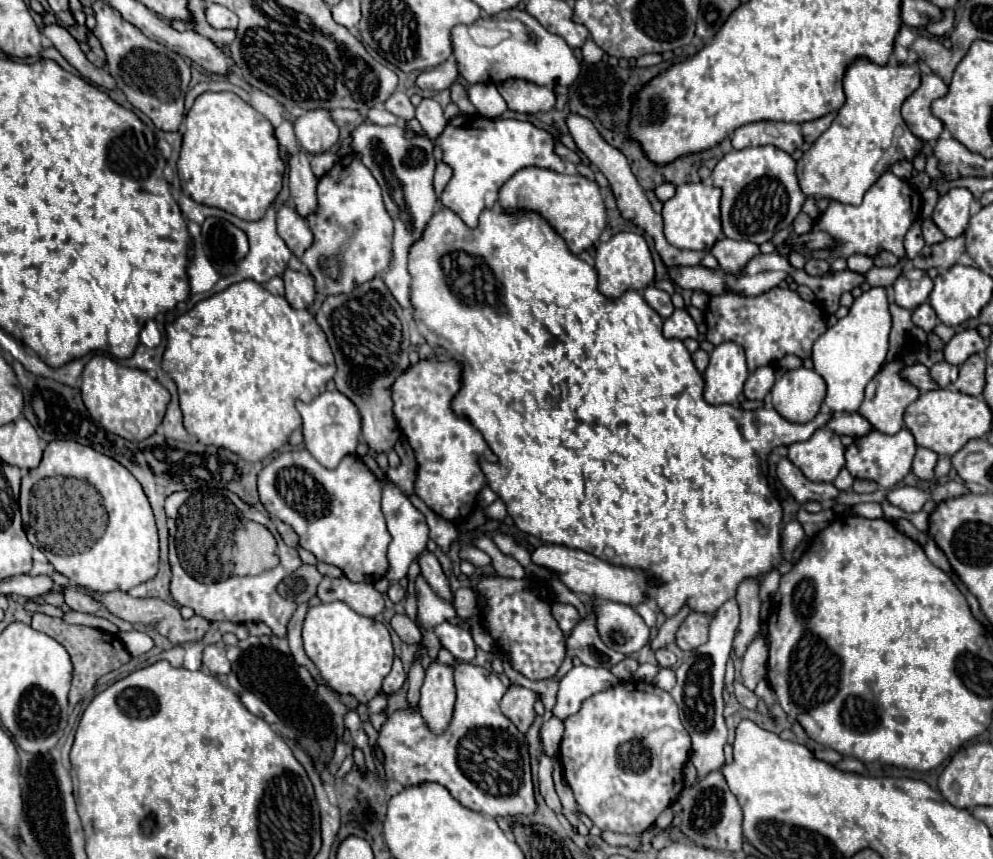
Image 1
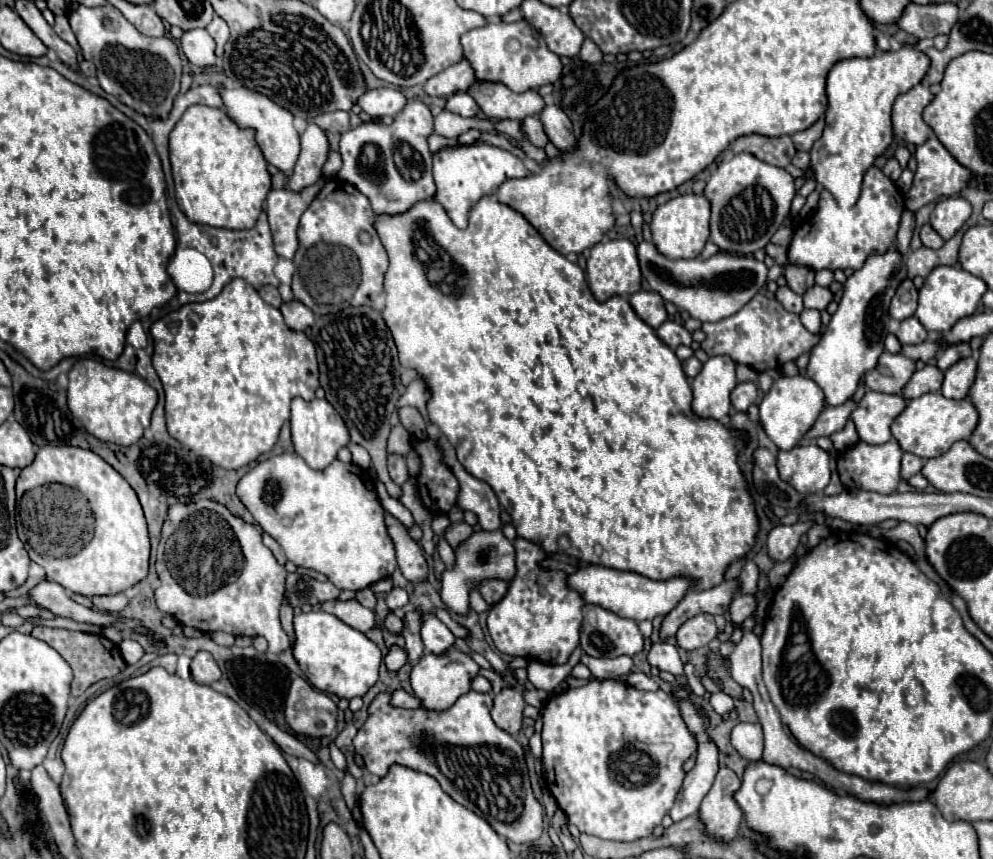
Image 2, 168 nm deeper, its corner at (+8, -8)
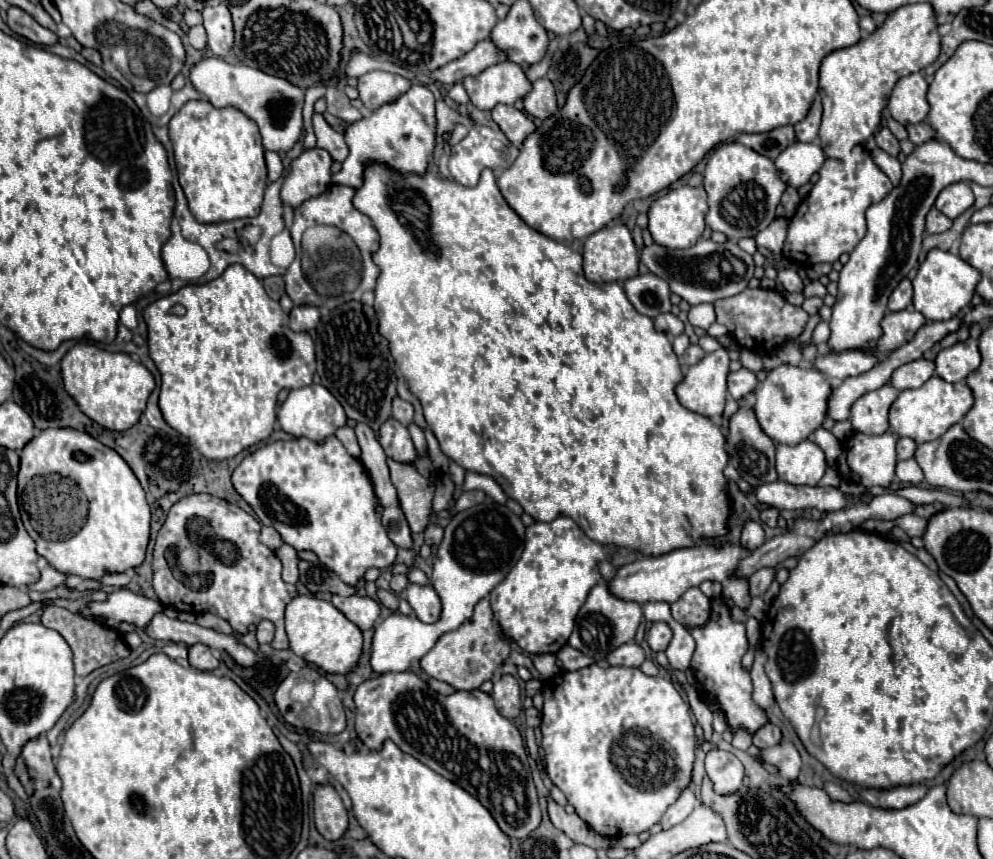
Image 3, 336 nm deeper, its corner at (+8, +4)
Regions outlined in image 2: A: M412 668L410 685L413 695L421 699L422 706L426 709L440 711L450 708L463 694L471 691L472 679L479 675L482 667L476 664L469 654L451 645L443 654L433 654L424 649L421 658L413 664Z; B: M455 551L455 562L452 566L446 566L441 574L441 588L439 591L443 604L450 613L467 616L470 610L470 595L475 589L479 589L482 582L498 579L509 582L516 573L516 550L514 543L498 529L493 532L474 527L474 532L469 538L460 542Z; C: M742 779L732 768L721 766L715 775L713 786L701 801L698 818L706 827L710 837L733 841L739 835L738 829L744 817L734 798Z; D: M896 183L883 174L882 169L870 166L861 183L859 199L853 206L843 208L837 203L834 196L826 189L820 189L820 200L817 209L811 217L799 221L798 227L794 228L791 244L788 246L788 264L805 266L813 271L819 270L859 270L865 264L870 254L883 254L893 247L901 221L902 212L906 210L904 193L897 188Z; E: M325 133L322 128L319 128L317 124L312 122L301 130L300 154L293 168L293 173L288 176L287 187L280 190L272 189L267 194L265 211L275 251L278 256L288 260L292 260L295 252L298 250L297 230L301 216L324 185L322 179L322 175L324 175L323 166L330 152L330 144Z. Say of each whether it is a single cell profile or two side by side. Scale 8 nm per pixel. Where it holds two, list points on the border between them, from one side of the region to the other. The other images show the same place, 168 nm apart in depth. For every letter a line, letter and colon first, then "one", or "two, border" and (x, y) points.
A: one
B: one
C: one
D: one
E: two, border (321, 179), (319, 178), (298, 192), (293, 191), (287, 185)

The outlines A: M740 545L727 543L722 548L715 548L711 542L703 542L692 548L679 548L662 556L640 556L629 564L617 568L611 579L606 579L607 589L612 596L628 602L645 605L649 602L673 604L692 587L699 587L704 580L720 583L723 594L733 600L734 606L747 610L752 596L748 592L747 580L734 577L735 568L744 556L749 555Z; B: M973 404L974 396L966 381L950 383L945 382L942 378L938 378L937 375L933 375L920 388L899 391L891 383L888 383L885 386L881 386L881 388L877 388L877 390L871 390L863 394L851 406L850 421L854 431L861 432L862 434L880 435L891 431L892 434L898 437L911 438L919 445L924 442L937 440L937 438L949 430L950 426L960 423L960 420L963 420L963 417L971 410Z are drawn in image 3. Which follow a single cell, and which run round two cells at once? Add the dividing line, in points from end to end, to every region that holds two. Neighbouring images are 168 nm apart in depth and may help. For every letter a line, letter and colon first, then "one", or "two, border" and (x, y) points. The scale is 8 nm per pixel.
A: one
B: two, border (900, 391), (888, 410), (889, 430)

